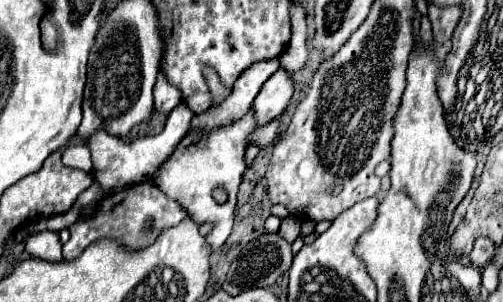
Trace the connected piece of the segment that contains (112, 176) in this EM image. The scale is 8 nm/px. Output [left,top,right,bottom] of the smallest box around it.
[86,104,194,194]

